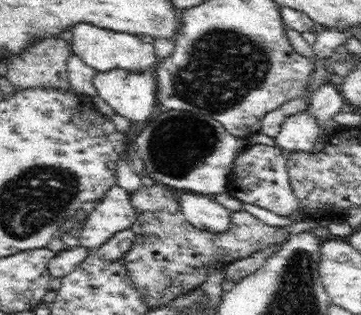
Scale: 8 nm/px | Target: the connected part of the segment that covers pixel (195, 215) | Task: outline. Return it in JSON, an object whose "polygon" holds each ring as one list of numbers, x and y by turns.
{"polygon":[[181,191,179,206,188,222,209,232,227,232,231,226,231,208,207,195]]}

